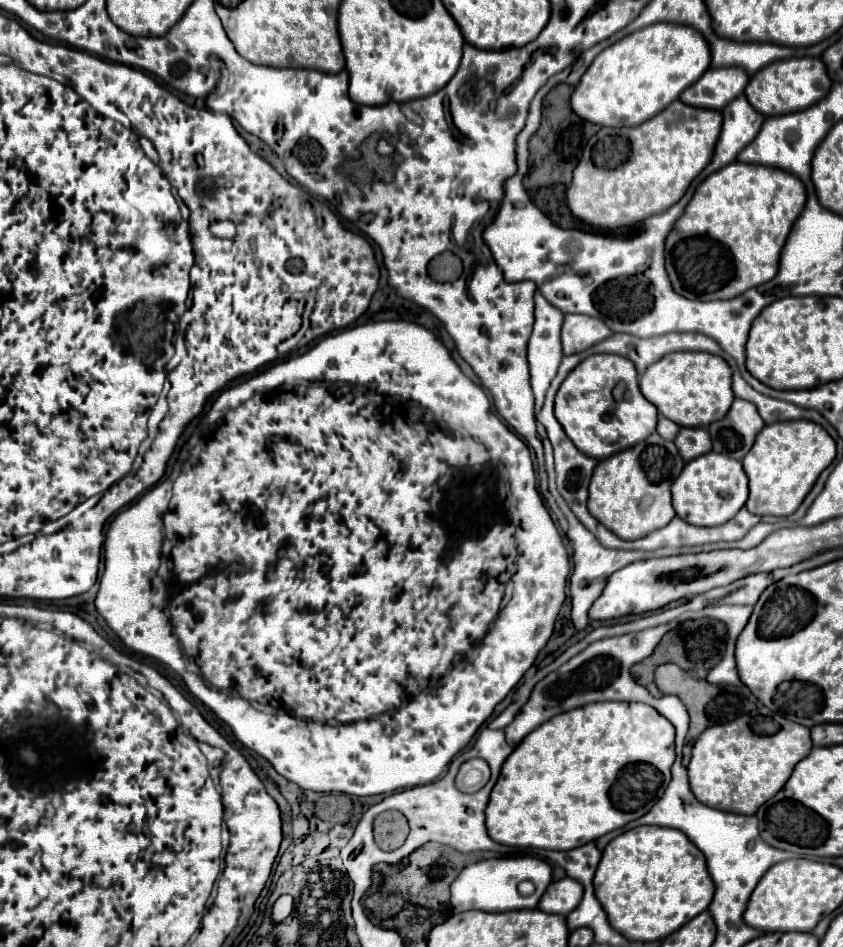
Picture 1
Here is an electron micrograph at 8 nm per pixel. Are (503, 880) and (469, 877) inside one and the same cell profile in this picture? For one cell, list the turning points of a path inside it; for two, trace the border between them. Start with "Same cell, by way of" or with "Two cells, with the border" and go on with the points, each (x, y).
Same cell, by way of (486, 880)

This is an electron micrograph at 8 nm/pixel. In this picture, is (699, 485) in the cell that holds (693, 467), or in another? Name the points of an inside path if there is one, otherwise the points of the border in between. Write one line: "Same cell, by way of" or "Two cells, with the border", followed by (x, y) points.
Same cell, by way of (691, 479)

